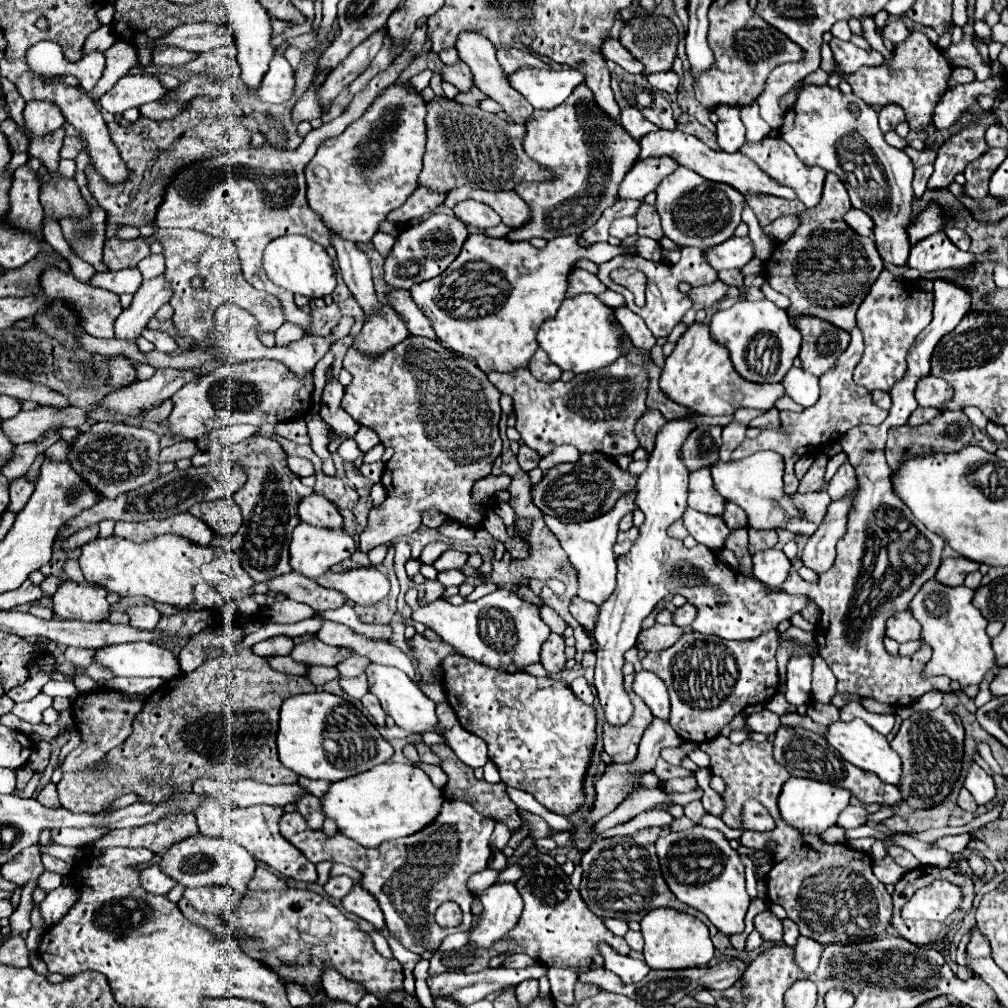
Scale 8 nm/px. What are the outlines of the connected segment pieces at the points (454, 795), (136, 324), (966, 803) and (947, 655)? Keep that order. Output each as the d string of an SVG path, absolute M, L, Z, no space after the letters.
M434 744L434 746L430 746L430 748L432 748L432 752L442 760L440 768L448 774L448 782L446 782L446 786L442 788L442 794L444 794L446 800L462 800L462 802L468 802L468 804L470 804L474 810L478 810L480 814L484 814L484 816L488 816L488 818L492 818L492 820L496 820L496 822L508 826L508 830L510 830L512 834L516 834L516 832L524 826L524 820L522 820L522 816L518 814L516 804L510 800L510 796L508 796L508 792L506 792L506 784L502 784L502 782L490 784L490 782L486 782L486 780L478 780L478 778L474 776L472 768L466 766L466 764L462 764L462 760L458 760L458 756L454 756L454 750L448 748L446 744Z
M162 276L144 280L140 290L134 294L132 304L122 310L122 314L114 322L114 338L136 342L142 330L148 326L150 318L156 314L160 306L170 300L170 288L166 288L166 280Z
M962 788L962 790L960 790L958 806L960 806L962 810L966 810L966 812L976 812L976 808L978 808L978 804L974 802L974 798L970 796L970 792L968 792L966 788Z
M930 578L910 602L910 612L922 624L920 640L932 648L932 658L926 664L928 676L950 676L964 686L982 682L984 674L994 666L994 652L986 636L986 620L972 606L974 592L966 586L942 586Z

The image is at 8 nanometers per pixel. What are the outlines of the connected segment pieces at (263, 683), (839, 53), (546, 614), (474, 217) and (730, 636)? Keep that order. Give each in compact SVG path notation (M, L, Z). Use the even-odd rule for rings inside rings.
M240 650L240 652L236 652L236 654L222 654L222 656L218 656L218 658L212 658L212 660L204 662L200 668L196 668L194 672L190 672L190 674L180 674L180 676L168 680L166 684L162 684L158 690L154 690L154 692L146 698L142 712L136 714L136 718L134 718L134 722L132 722L132 734L130 734L130 738L128 738L122 746L110 750L108 756L106 756L106 760L104 760L102 764L98 764L98 766L88 766L86 770L80 770L80 772L64 772L62 780L58 782L60 802L62 802L62 806L64 806L66 810L70 810L70 812L104 812L104 810L110 808L110 804L112 804L118 796L124 796L124 794L128 794L128 792L134 792L134 794L140 796L142 802L152 802L152 804L156 804L158 800L166 800L166 796L172 796L172 794L176 792L172 784L182 784L182 786L178 788L178 792L190 792L190 790L192 790L190 784L192 784L196 778L200 778L200 776L210 776L210 778L216 778L216 780L220 778L220 780L226 780L226 782L238 780L238 778L254 778L254 780L264 782L264 784L294 784L294 782L298 780L298 774L290 772L290 770L278 760L278 752L276 752L278 712L280 712L280 706L282 706L282 702L284 702L286 698L298 696L298 694L304 694L304 692L316 692L316 686L314 686L308 678L304 678L304 676L290 676L290 674L282 674L282 672L272 670L272 668L266 664L266 660L264 660L262 656L256 656L252 650Z
M832 38L830 48L834 52L834 60L840 64L842 72L850 74L856 72L862 66L878 66L884 62L884 56L876 50L862 50L852 42L840 40L840 38Z
M542 606L540 616L542 616L542 620L550 626L552 632L556 632L556 634L560 634L560 636L564 634L564 630L566 630L566 622L564 622L564 618L562 618L556 610L552 610L552 608L548 608L548 606Z
M474 200L458 202L456 208L454 208L454 214L464 224L468 224L476 230L486 230L486 228L500 224L500 216L490 206L486 206L482 202L474 202Z
M674 418L658 430L654 448L648 456L648 468L638 476L638 508L646 520L639 527L639 536L626 556L616 560L618 584L614 596L600 608L594 638L598 644L594 686L598 690L604 716L610 724L624 724L630 718L632 704L622 688L624 652L636 644L636 636L642 628L642 620L652 612L658 600L666 594L682 594L698 608L698 616L692 624L694 632L716 634L726 640L758 638L760 634L774 630L782 620L794 612L804 610L810 604L808 596L794 596L784 590L770 592L758 580L746 578L732 568L726 568L722 560L712 554L710 548L684 548L680 540L670 538L666 528L676 522L686 504L686 480L688 470L682 460L682 444L694 430L694 418Z

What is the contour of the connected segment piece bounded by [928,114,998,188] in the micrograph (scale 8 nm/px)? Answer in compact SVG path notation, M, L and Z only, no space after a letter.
M994 114L982 118L978 124L964 128L952 138L944 140L934 162L934 174L928 180L928 188L946 188L958 172L964 172L966 164L976 160L988 150L984 142L984 132L990 124L998 122Z

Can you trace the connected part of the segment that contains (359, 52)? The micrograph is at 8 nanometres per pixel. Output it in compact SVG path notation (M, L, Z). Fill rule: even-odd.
M378 30L376 34L372 34L370 38L366 38L366 42L360 42L350 54L348 58L342 62L342 66L338 66L338 70L334 70L332 74L328 74L328 80L322 86L320 92L320 100L324 110L328 108L328 104L336 98L336 94L350 84L354 78L358 78L370 64L370 60L376 56L376 52L382 48L384 44L384 36L388 32L386 30Z

